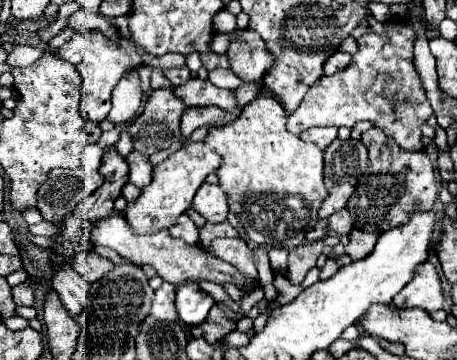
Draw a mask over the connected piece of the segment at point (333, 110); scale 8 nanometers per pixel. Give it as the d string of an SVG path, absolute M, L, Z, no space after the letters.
M405 21L387 27L385 37L375 31L359 37L359 51L353 55L351 65L335 75L321 77L307 91L299 109L289 115L287 129L299 135L311 127L353 127L357 121L373 121L377 127L385 129L389 137L395 137L403 149L423 149L421 125L429 119L433 109L413 69L413 39L415 29L405 25Z

